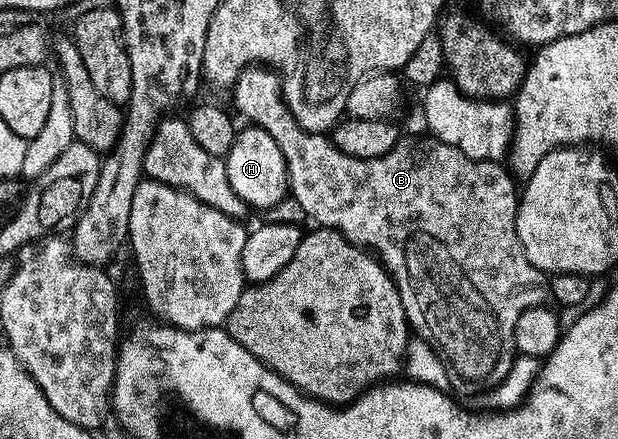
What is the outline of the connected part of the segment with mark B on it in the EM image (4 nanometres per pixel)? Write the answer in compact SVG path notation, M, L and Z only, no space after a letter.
M264 65L246 67L245 70L241 71L239 77L233 82L231 94L233 94L234 107L232 107L232 110L238 116L241 114L243 118L249 119L245 121L248 121L252 126L266 130L271 135L272 140L279 145L279 149L282 150L283 161L286 162L288 194L295 201L299 201L306 220L312 221L314 219L314 224L317 227L329 227L332 231L339 232L340 235L347 237L357 246L368 248L372 254L381 260L381 264L385 266L385 270L388 271L389 276L393 278L399 289L399 297L403 301L403 309L405 316L409 318L410 328L420 338L432 343L436 348L437 356L441 358L447 369L450 388L454 392L462 391L465 395L473 395L476 391L483 390L484 387L493 387L496 383L503 382L513 371L513 359L515 360L517 349L515 345L515 325L519 321L519 316L527 309L542 306L547 299L546 272L540 271L535 265L531 265L531 261L519 241L519 233L517 232L519 187L514 176L500 162L492 159L473 160L457 147L445 144L443 141L425 133L413 135L410 139L398 138L397 144L387 153L383 153L383 157L375 157L374 159L347 157L347 153L338 149L328 134L308 131L303 129L303 125L299 125L299 121L295 121L295 117L289 106L285 104L285 98L281 92L280 75Z

